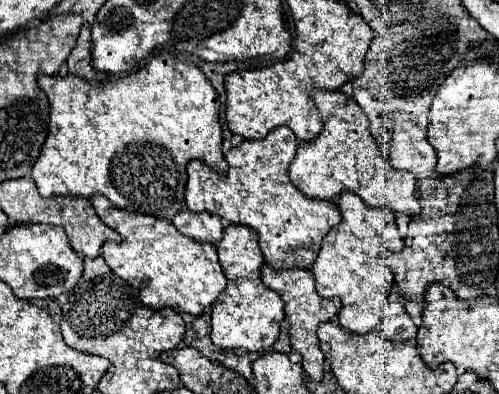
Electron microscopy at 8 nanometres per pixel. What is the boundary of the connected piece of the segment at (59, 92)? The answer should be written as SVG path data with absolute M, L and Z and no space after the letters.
M159 52L153 54L143 68L131 74L121 74L103 84L91 84L75 74L39 74L37 82L47 94L51 106L49 134L35 166L31 168L31 178L43 198L61 194L91 198L93 194L103 194L119 208L171 220L185 208L185 166L189 160L199 158L219 174L229 168L221 152L219 96L191 60Z

